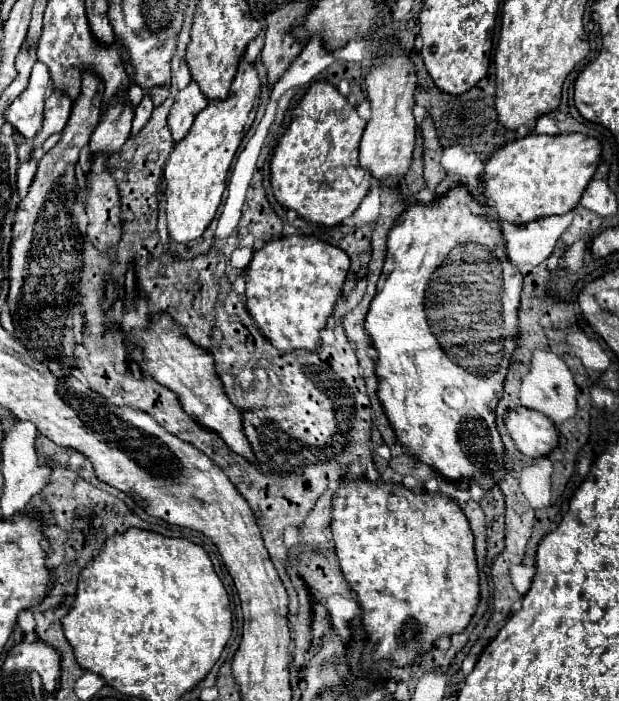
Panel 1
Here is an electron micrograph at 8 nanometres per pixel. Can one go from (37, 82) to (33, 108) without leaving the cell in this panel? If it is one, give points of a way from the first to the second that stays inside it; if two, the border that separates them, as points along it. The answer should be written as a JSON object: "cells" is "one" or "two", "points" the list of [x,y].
{"cells":"one","points":[[34,95]]}

